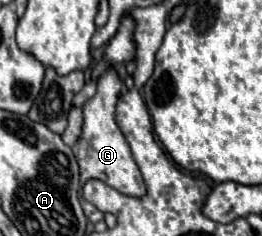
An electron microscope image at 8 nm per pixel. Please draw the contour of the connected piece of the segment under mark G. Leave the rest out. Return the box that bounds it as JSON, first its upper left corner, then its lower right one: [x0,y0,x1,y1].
[73,68,147,194]

